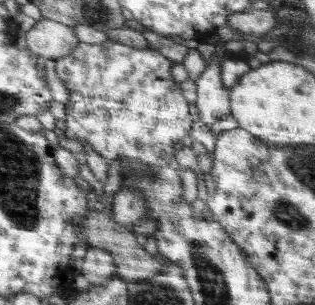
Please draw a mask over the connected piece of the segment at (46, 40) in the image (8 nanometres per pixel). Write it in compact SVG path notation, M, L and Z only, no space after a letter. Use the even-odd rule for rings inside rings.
M49 19L38 20L26 32L27 49L37 56L50 59L71 54L79 46L79 38L73 27Z

